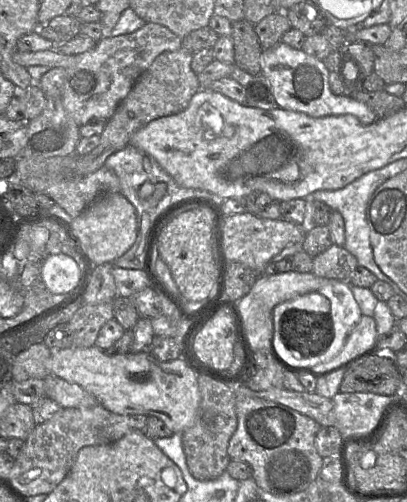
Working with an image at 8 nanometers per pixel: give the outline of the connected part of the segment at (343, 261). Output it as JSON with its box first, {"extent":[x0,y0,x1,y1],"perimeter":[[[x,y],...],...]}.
{"extent":[312,244,358,281],"perimeter":[[[333,244],[313,259],[312,273],[330,280],[348,281],[358,266],[356,257],[342,246]]]}

